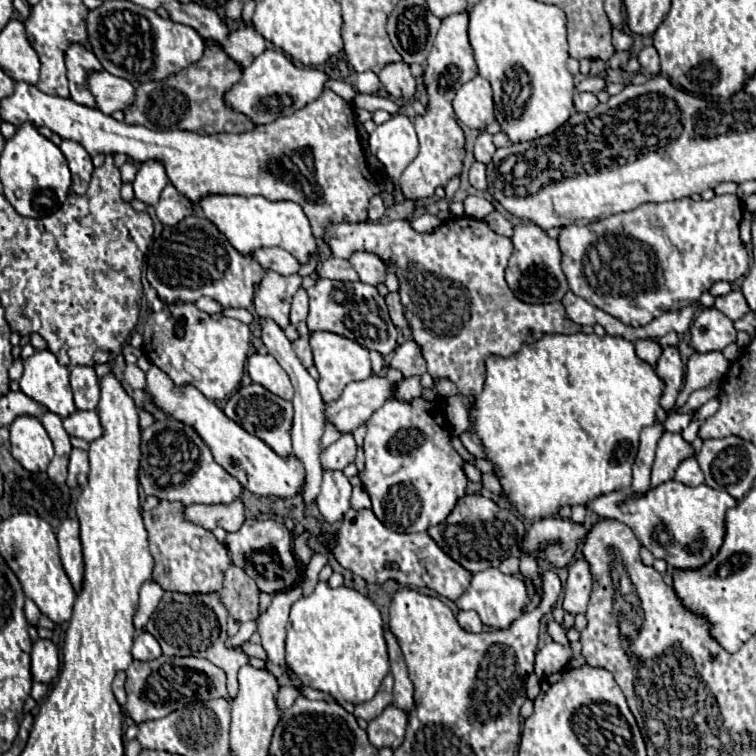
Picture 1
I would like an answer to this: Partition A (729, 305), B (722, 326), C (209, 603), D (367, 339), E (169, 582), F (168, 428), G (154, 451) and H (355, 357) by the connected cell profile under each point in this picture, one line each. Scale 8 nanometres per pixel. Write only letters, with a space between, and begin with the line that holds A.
A
B
C
D
E
F G
H

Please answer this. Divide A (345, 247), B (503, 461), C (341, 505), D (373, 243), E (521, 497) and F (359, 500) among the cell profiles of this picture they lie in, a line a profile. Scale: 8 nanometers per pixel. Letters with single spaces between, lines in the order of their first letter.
A D
B E
C
F

